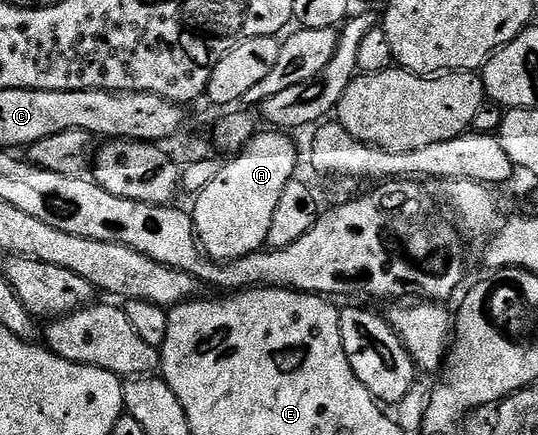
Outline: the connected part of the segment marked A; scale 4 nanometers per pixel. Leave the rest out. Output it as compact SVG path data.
M266 129L255 134L249 145L233 156L219 176L196 195L192 210L196 238L211 259L239 259L267 246L280 197L295 178L298 162L295 140L281 130Z

